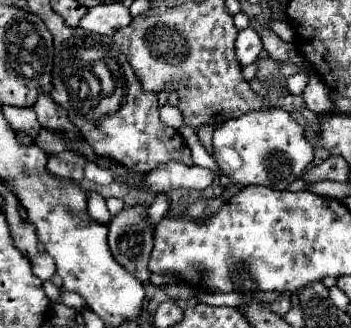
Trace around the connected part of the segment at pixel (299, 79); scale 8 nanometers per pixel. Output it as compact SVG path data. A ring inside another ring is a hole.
M296 73L296 75L288 77L288 91L294 93L294 95L298 95L298 93L304 91L304 87L308 85L308 81L310 81L308 75L304 75L304 73Z

